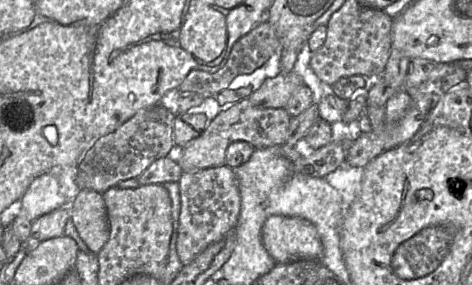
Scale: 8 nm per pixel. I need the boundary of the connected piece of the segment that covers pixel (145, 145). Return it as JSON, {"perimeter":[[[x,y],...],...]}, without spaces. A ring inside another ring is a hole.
{"perimeter":[[[163,101],[138,111],[115,131],[100,137],[82,154],[82,161],[77,165],[76,185],[80,189],[91,189],[103,194],[120,181],[137,178],[154,161],[166,157],[172,149],[175,116],[171,102]]]}

